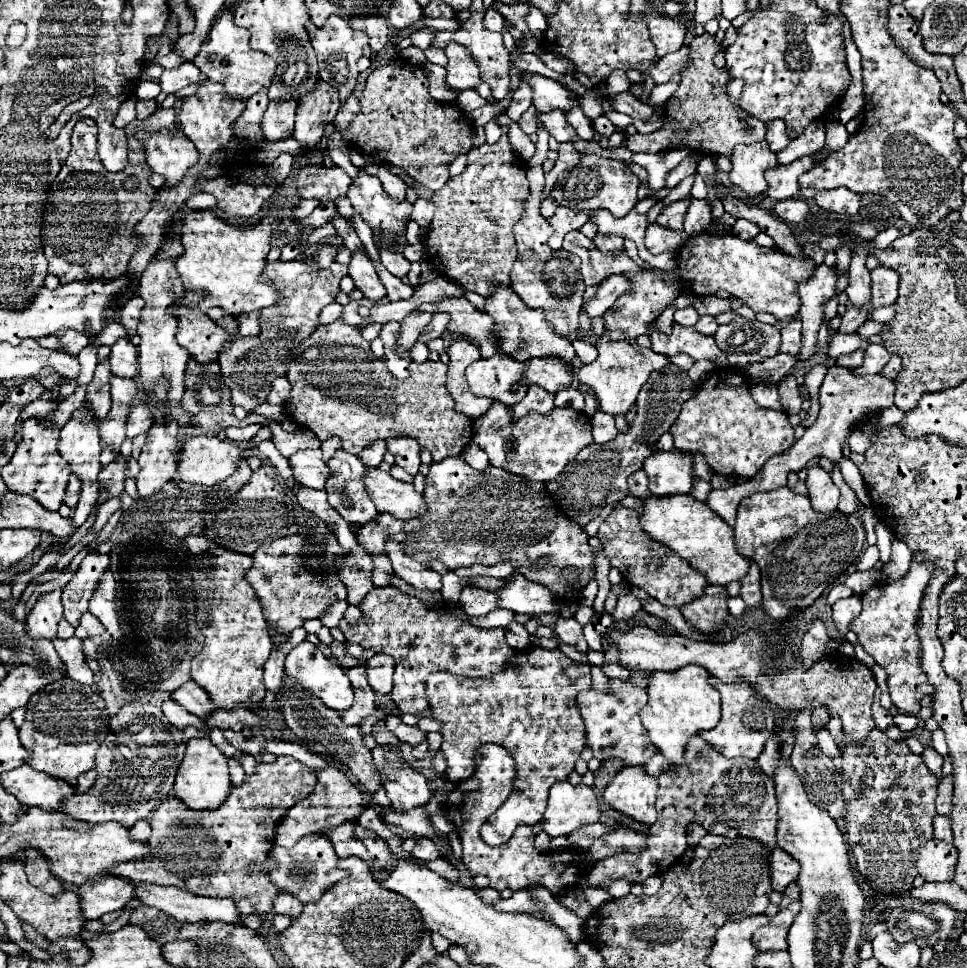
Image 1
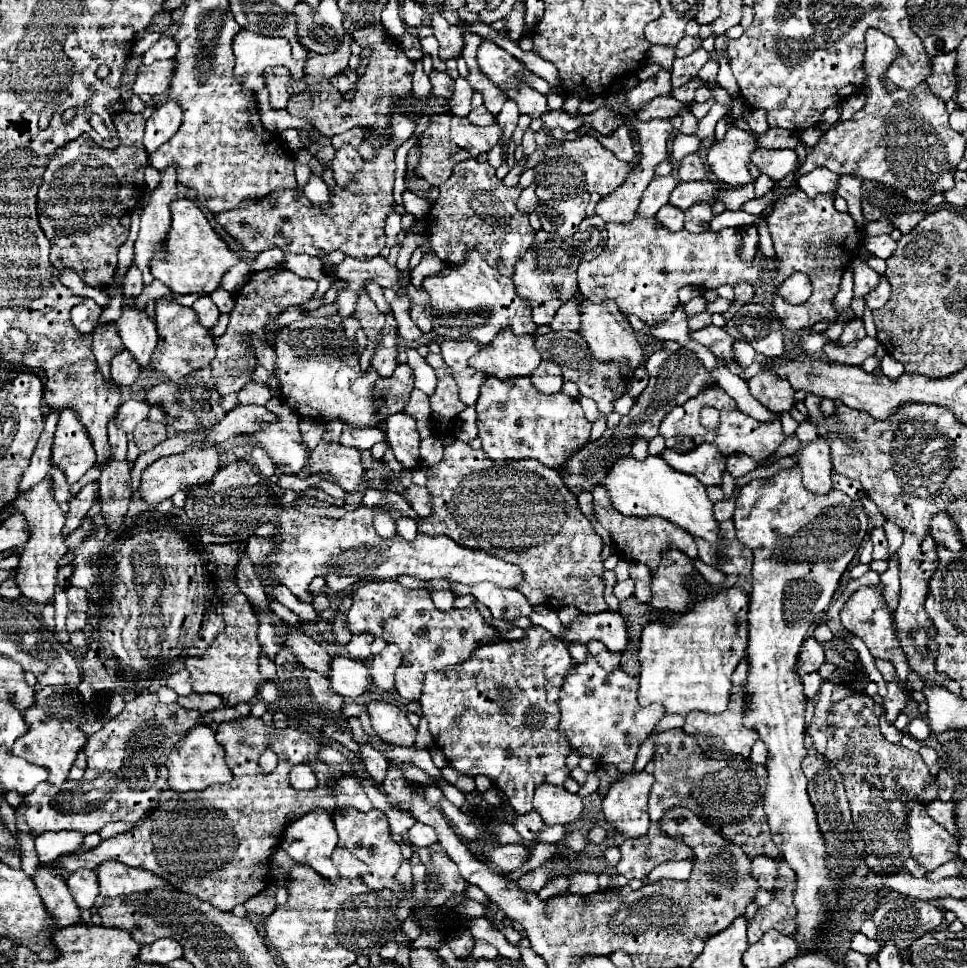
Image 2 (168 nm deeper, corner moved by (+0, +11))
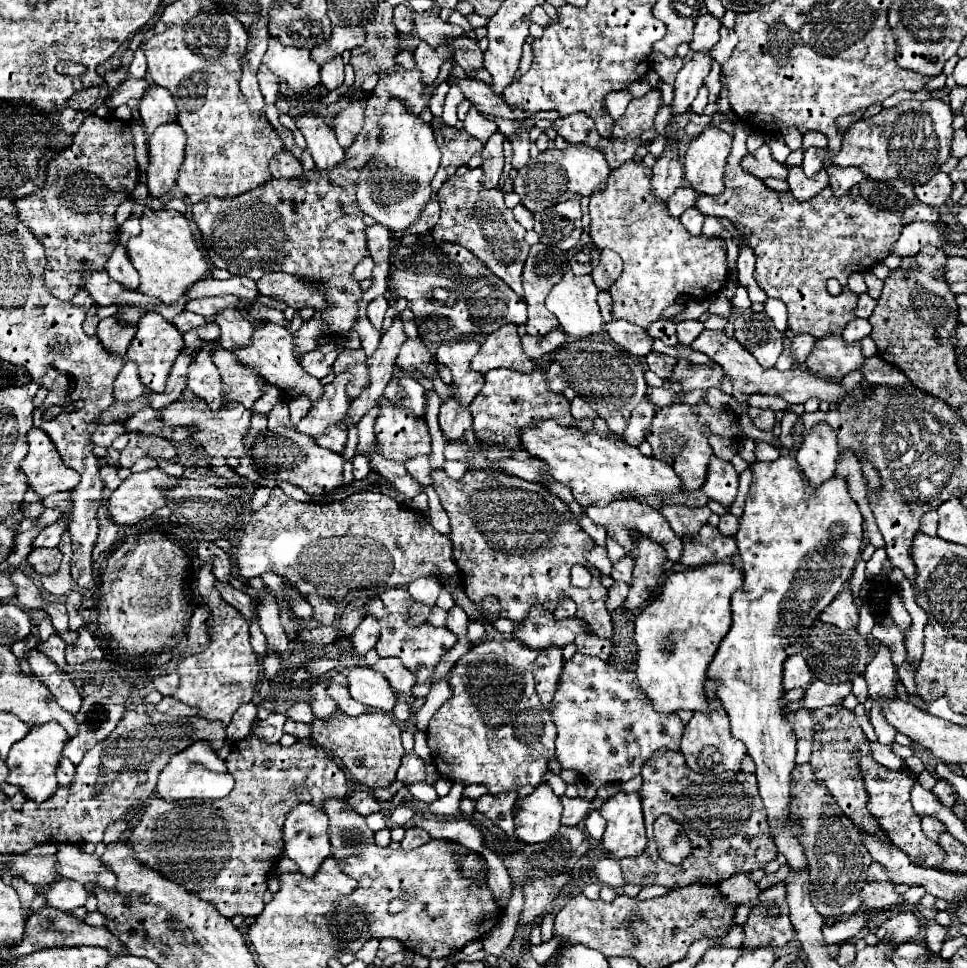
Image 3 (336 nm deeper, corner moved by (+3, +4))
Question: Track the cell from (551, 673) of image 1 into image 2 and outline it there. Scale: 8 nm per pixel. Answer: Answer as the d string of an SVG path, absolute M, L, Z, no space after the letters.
M528 627L526 635L518 641L496 641L492 645L482 645L482 649L474 651L470 661L450 669L426 673L424 691L420 697L420 705L424 709L422 715L428 719L434 743L442 749L448 765L462 775L488 777L494 787L508 797L516 813L532 811L532 795L536 785L544 781L562 785L570 775L566 771L566 757L570 755L568 739L558 731L558 691L572 667L574 663L564 641L542 627Z

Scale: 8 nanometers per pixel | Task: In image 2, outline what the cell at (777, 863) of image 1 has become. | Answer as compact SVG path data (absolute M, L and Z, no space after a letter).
M754 857L750 865L750 875L758 881L758 885L766 891L774 891L776 875L778 875L778 861L770 857Z

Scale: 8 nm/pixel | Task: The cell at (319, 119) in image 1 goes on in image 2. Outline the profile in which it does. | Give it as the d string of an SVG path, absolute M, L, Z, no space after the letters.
M346 33L344 41L338 45L334 53L326 53L326 55L312 53L306 61L306 77L304 77L306 85L312 87L322 79L332 79L334 75L342 73L350 59L350 43L352 43L352 35Z

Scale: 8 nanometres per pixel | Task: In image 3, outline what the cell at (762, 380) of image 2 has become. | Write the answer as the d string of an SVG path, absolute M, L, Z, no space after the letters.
M751 408L749 416L751 416L753 424L761 430L773 430L773 426L775 426L775 410L771 410L771 408Z

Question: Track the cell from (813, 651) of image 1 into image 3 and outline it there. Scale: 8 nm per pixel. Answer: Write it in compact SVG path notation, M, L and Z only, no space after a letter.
M793 654L787 658L787 664L783 666L783 684L787 684L787 690L793 688L807 688L811 684L811 668L801 654Z

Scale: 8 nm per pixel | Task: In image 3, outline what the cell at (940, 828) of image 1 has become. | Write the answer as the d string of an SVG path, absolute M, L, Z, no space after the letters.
M925 816L925 818L923 818L923 832L927 834L929 840L937 842L937 838L939 838L939 834L941 834L943 830L945 830L945 824L943 824L941 820L937 820L937 818L933 818L933 816Z

